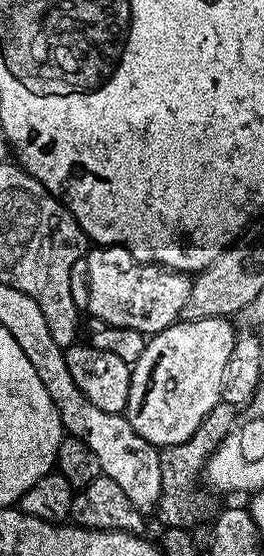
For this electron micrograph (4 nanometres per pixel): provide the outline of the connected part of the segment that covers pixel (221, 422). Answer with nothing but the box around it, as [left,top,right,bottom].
[157,401,236,529]

